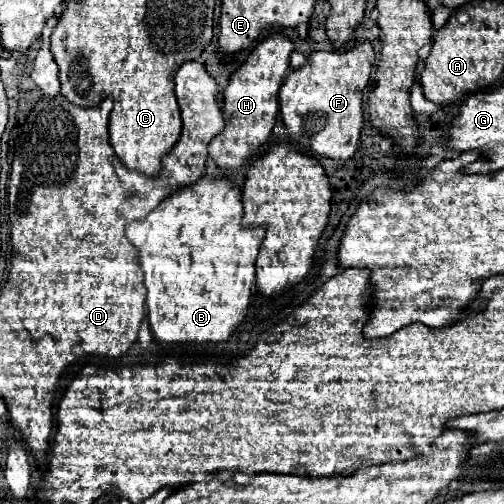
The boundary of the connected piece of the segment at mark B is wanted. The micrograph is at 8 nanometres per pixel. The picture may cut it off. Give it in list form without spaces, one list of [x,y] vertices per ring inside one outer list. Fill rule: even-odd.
[[[204,174],[198,182],[184,186],[172,196],[164,198],[144,220],[136,220],[126,226],[128,240],[140,252],[148,322],[158,342],[162,344],[224,342],[236,332],[250,304],[252,286],[256,280],[254,262],[266,232],[262,226],[244,228],[242,216],[244,208],[238,186],[232,184],[230,180],[210,178]]]

